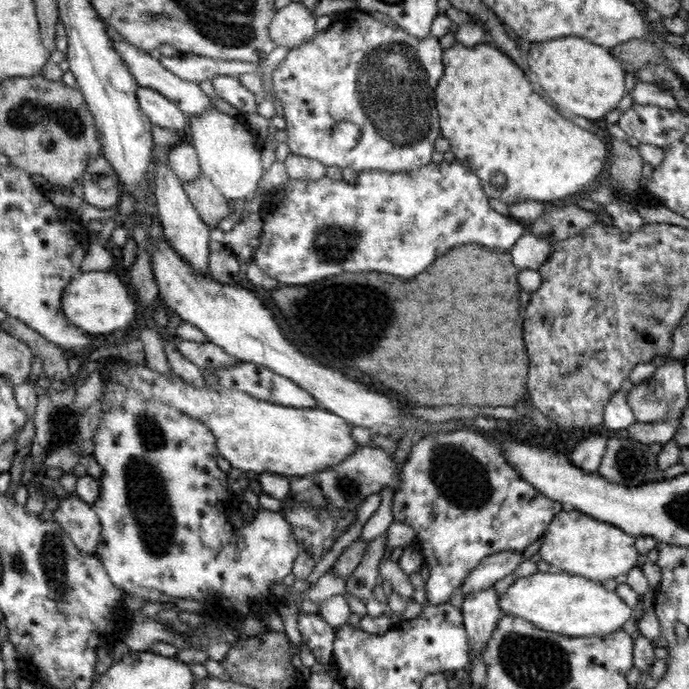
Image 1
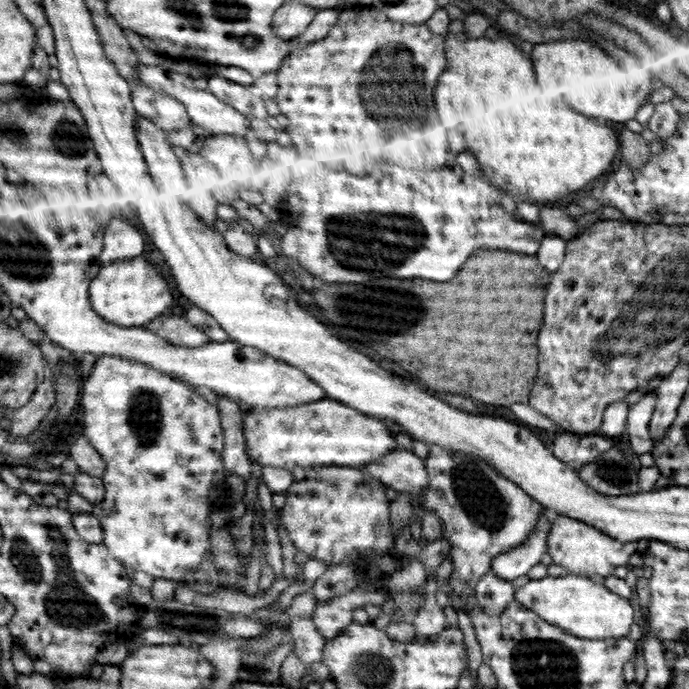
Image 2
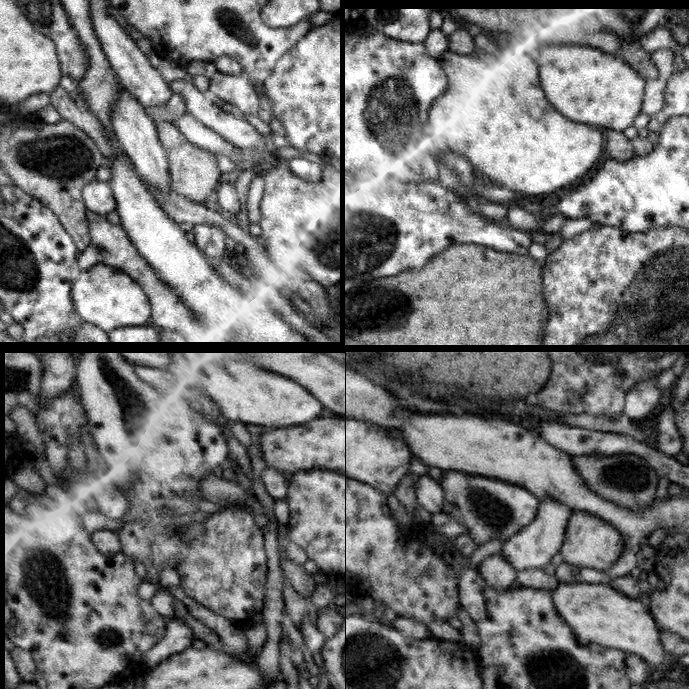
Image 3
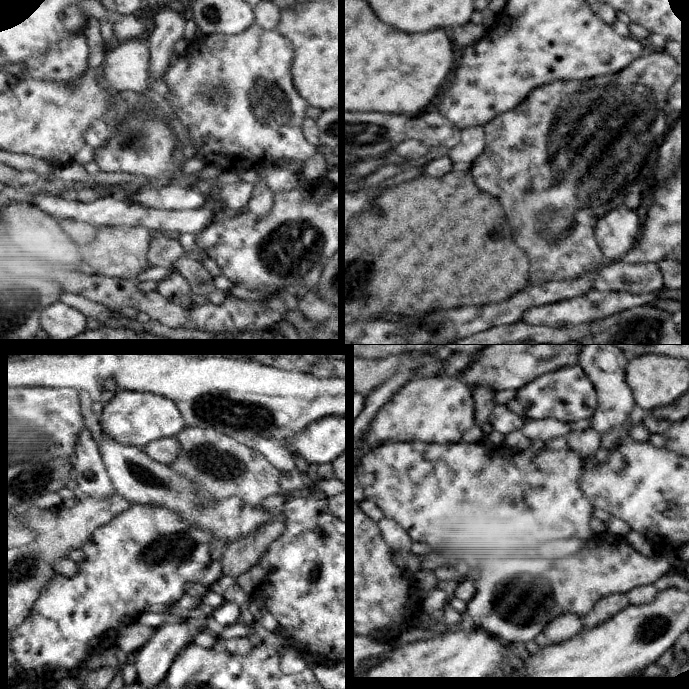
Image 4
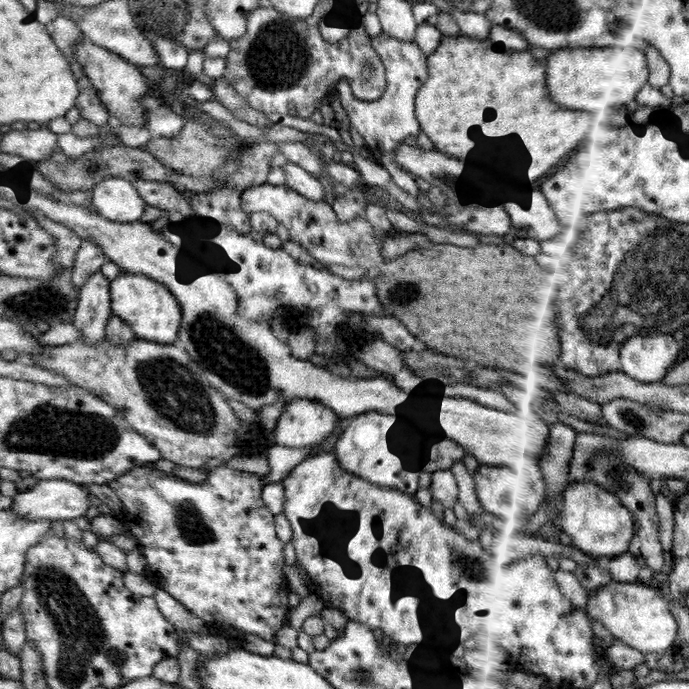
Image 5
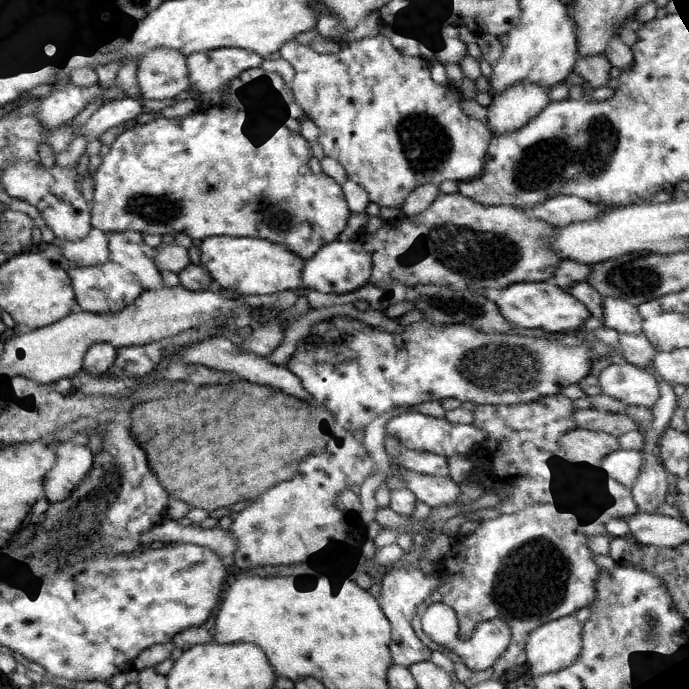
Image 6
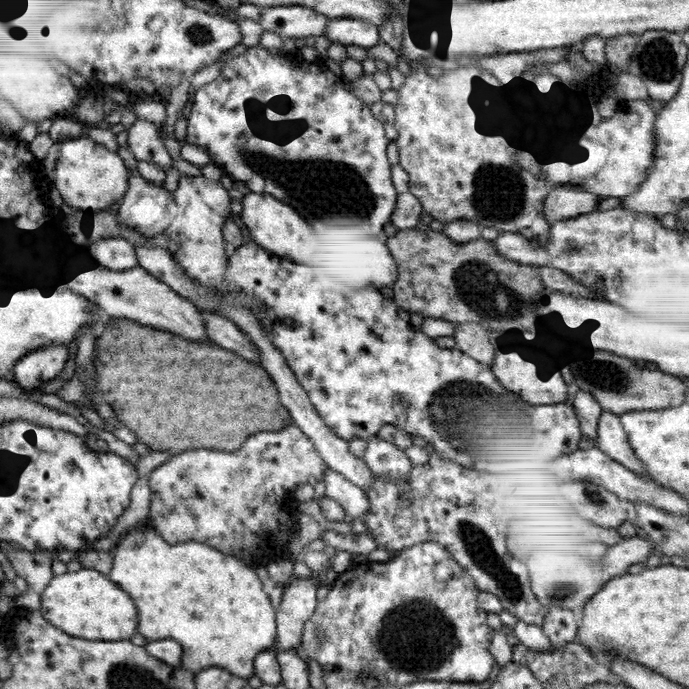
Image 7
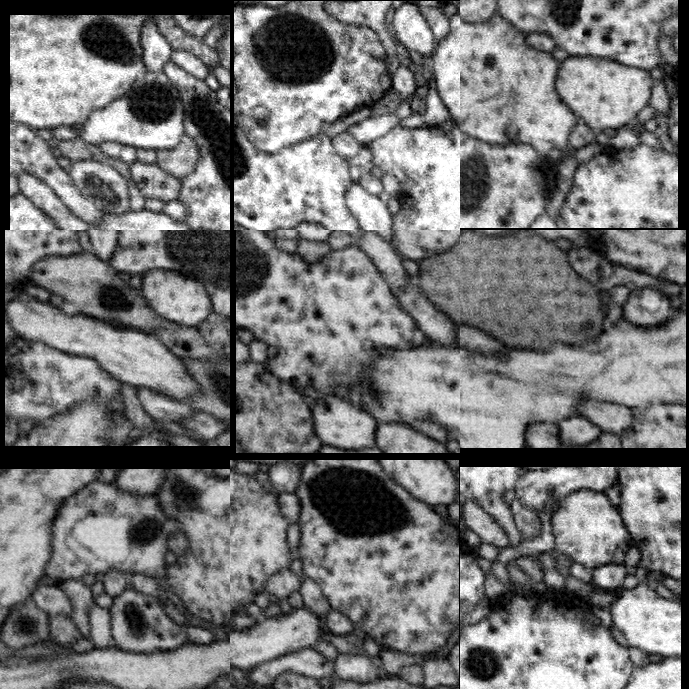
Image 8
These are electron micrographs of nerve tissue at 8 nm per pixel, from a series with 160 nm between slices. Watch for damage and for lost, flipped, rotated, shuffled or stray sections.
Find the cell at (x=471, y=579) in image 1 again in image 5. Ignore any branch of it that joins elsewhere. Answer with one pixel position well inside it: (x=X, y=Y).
(x=561, y=437)

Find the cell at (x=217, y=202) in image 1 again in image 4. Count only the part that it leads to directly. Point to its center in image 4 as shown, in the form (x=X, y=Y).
(x=118, y=252)

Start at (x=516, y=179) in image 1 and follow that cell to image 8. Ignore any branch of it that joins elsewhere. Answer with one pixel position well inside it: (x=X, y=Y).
(x=482, y=78)

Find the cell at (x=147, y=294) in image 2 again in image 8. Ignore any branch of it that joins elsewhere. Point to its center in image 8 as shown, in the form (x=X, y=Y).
(x=184, y=302)

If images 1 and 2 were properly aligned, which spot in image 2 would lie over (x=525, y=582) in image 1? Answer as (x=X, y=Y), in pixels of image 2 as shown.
(x=529, y=588)

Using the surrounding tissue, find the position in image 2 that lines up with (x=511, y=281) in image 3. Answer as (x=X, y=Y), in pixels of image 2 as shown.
(x=526, y=281)

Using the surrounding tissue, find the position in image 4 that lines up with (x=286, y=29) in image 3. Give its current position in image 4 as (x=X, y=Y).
(x=141, y=86)

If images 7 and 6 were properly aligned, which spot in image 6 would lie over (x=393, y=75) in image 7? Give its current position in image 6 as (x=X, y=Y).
(x=287, y=78)

